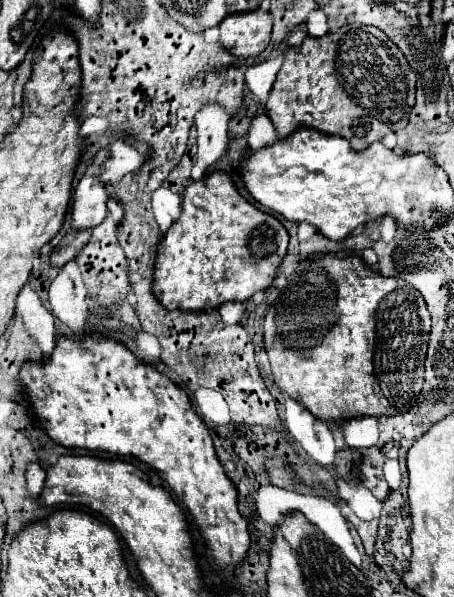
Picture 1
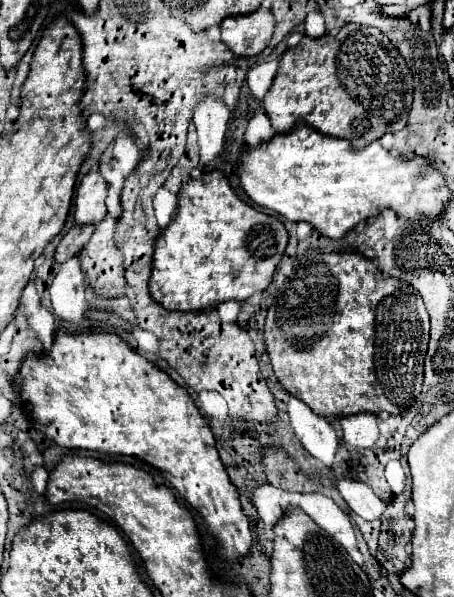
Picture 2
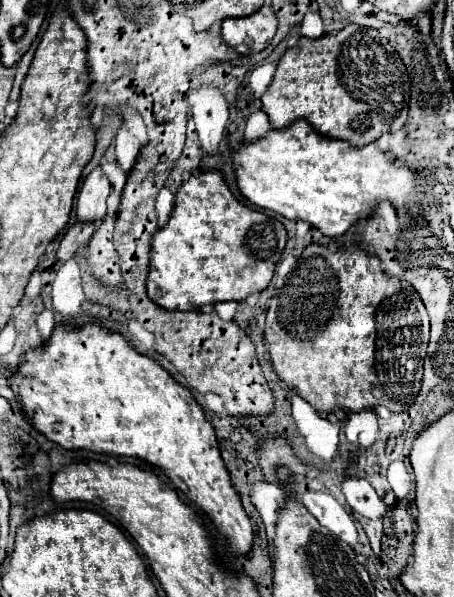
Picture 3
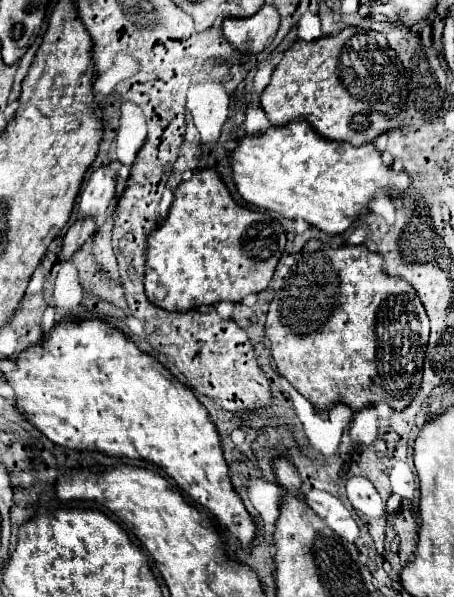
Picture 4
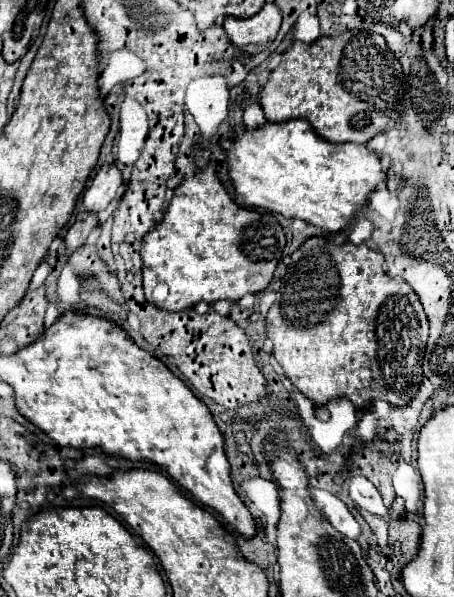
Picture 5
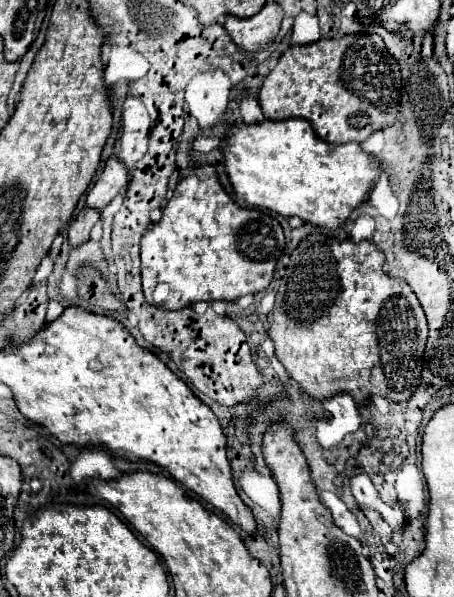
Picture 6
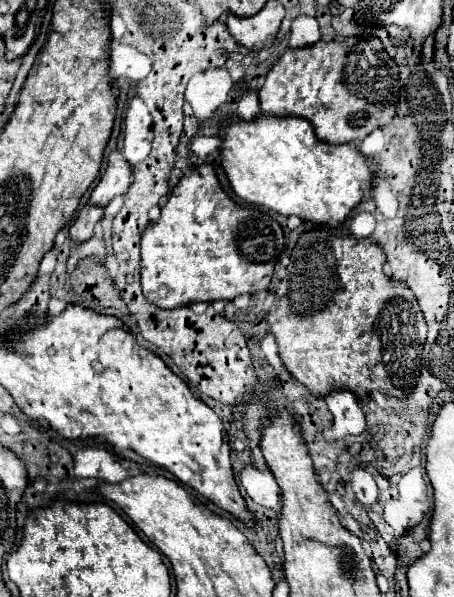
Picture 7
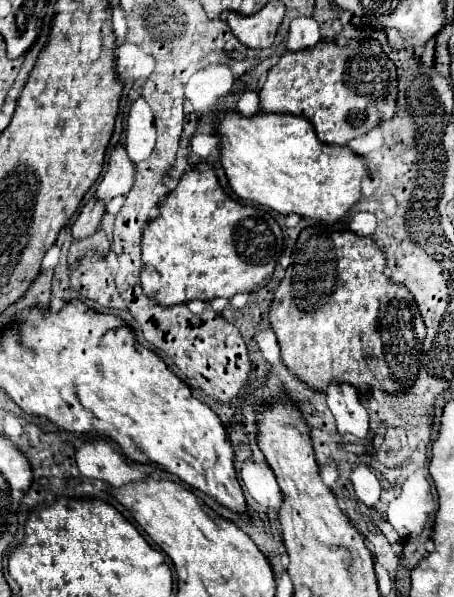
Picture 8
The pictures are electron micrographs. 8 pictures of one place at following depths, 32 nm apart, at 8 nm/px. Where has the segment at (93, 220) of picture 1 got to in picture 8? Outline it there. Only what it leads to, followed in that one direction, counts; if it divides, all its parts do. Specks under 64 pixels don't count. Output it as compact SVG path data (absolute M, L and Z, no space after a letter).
M118 144L112 152L110 152L110 160L108 160L108 170L96 190L96 198L98 200L112 200L118 194L126 194L130 192L130 188L134 186L136 180L136 168L134 162L128 158L126 150L122 144Z

